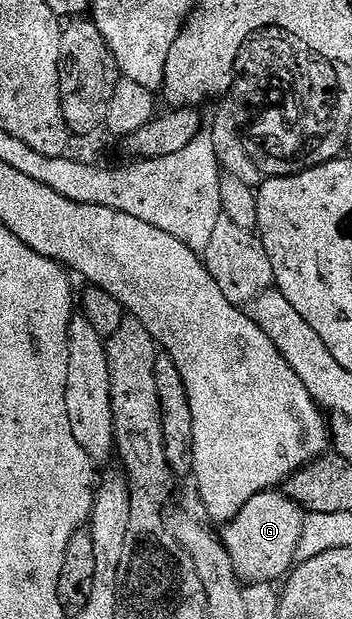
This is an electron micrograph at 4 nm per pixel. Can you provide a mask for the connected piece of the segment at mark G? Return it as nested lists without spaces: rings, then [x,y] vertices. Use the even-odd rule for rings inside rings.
[[[281,491],[260,493],[243,506],[239,515],[224,526],[223,532],[225,550],[242,582],[249,585],[277,583],[294,568],[306,516],[305,510]]]

